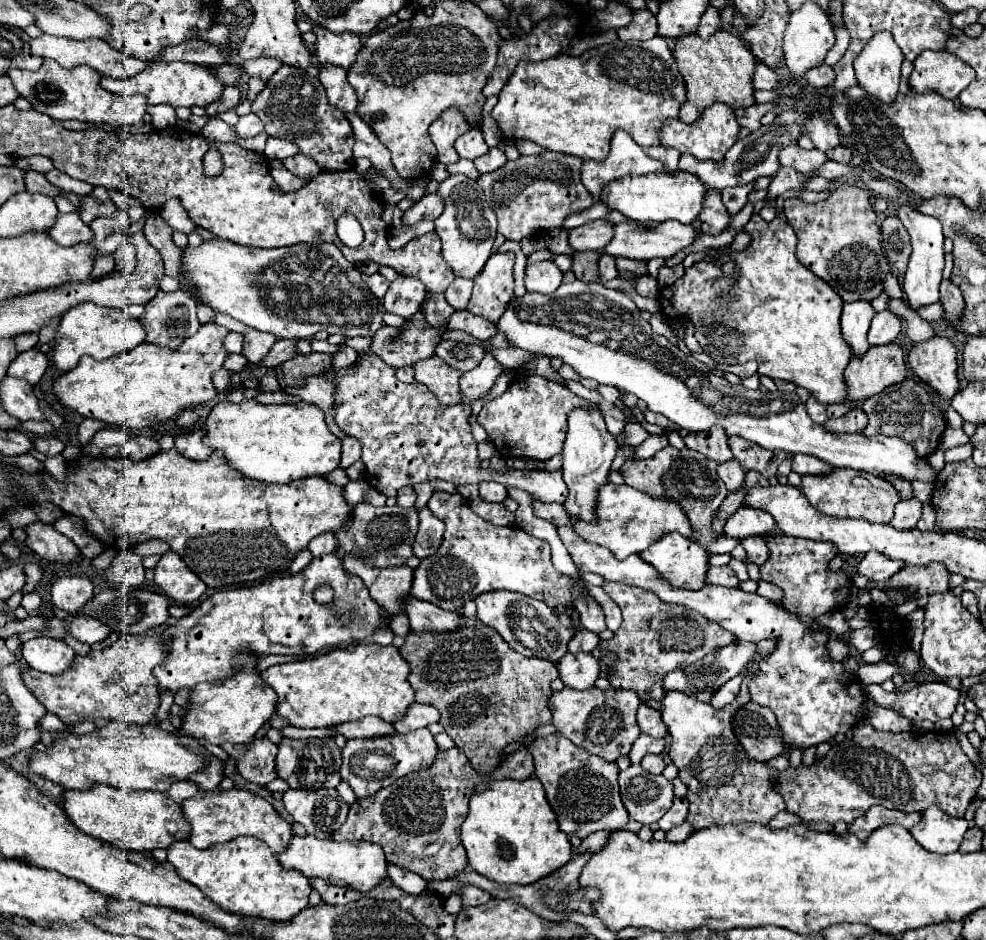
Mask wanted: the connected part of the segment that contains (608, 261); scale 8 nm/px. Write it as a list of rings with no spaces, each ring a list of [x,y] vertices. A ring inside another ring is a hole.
[[[602,254],[600,262],[598,262],[598,268],[600,268],[600,276],[602,276],[604,280],[612,280],[612,278],[616,278],[616,274],[618,274],[616,264],[614,264],[614,258],[610,258],[610,256],[606,256],[606,254]]]

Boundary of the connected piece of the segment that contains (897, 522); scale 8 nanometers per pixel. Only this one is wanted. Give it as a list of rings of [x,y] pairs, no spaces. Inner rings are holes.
[[[914,500],[914,502],[898,502],[896,506],[896,514],[890,520],[890,526],[896,530],[912,530],[916,526],[916,522],[922,516],[922,502]]]

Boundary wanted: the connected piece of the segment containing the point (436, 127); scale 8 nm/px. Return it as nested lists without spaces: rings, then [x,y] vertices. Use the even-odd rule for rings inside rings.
[[[448,108],[442,112],[442,116],[430,126],[430,136],[438,150],[438,156],[436,156],[438,162],[442,162],[442,164],[458,162],[454,142],[458,136],[466,134],[470,128],[472,126],[468,124],[468,120],[460,108]]]

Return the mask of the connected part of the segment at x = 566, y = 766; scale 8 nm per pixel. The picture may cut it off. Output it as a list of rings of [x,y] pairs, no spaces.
[[[558,732],[534,738],[528,744],[528,750],[534,756],[534,776],[542,782],[546,798],[558,816],[562,832],[586,838],[592,832],[604,828],[620,830],[628,822],[628,814],[618,790],[620,770],[614,762],[606,762],[604,758],[588,754],[586,750],[574,746],[564,734]]]

